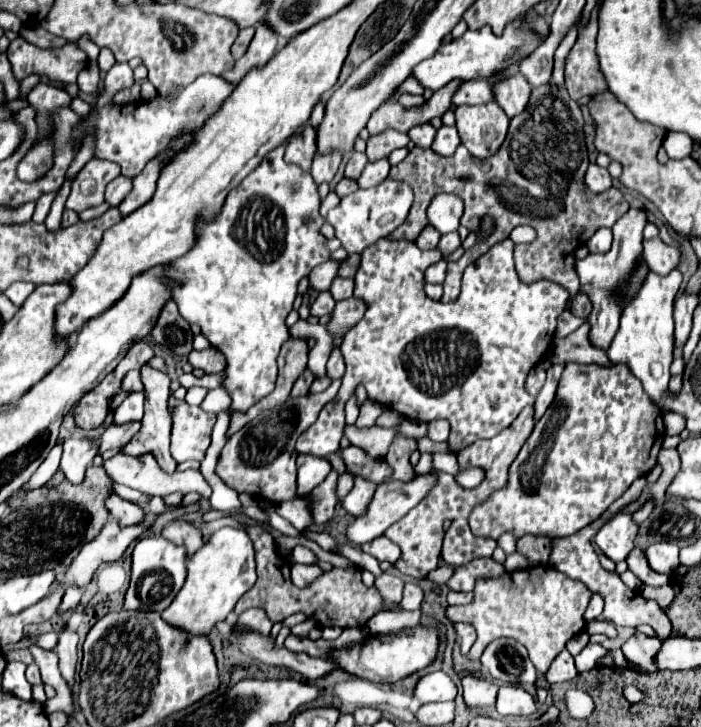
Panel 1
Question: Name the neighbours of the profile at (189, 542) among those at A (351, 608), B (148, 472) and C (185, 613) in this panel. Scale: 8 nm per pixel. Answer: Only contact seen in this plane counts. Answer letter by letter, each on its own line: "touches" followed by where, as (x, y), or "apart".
A: touches (201, 531)
B: apart
C: touches (196, 551)

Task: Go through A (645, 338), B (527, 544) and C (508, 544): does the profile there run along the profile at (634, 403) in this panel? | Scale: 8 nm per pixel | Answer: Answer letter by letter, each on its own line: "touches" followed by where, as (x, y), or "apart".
A: touches (639, 380)
B: touches (536, 534)
C: touches (507, 531)

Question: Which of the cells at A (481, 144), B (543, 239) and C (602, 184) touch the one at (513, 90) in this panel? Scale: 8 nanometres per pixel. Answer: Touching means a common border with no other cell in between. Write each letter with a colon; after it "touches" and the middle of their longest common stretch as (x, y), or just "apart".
A: touches (502, 109)
B: touches (526, 104)
C: apart

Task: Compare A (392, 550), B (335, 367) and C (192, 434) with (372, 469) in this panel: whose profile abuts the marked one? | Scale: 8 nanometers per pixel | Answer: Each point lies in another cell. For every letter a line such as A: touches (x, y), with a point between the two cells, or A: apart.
A: apart
B: apart
C: apart

